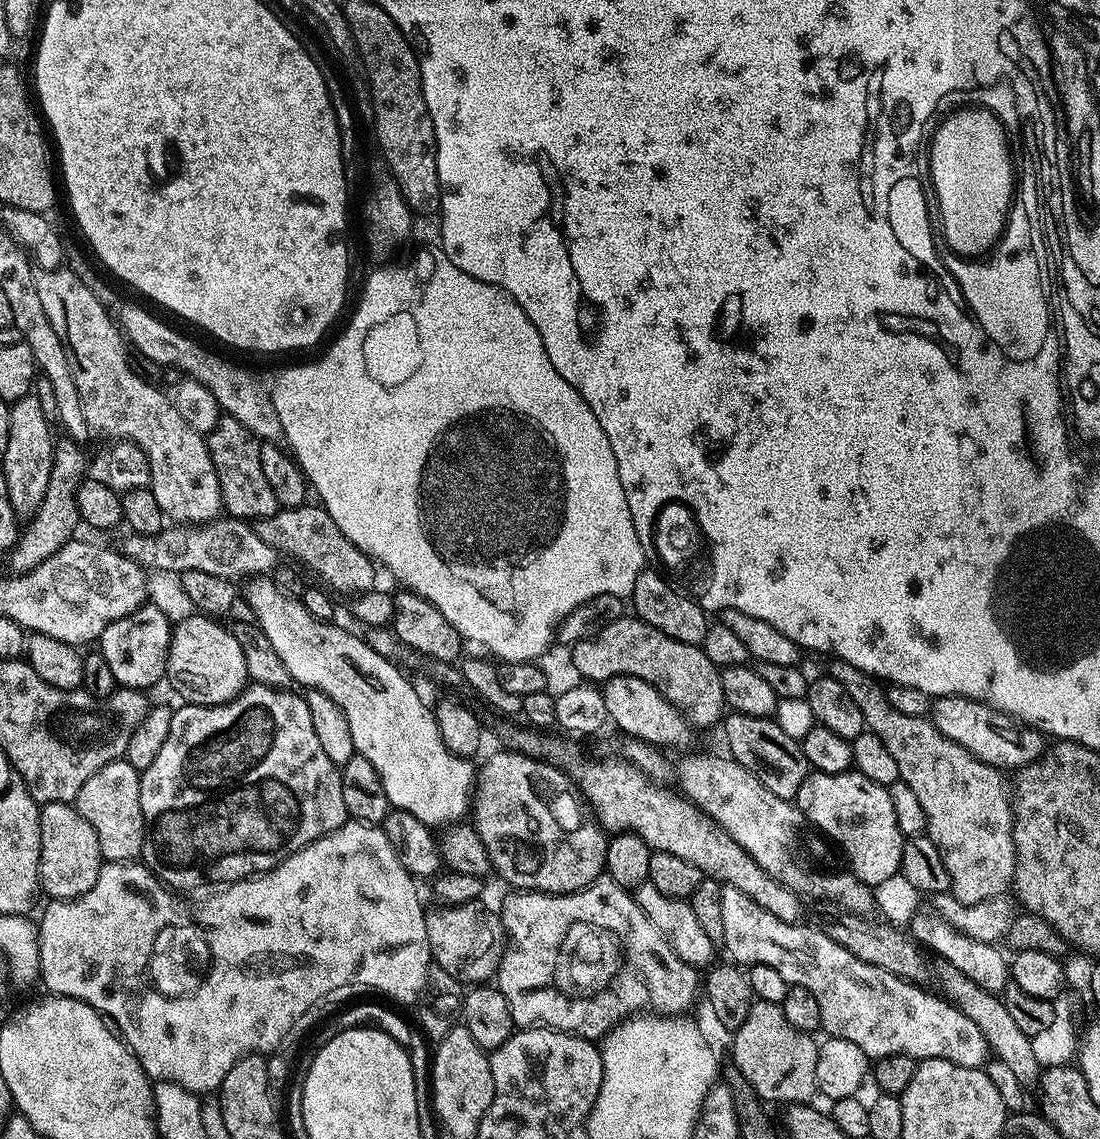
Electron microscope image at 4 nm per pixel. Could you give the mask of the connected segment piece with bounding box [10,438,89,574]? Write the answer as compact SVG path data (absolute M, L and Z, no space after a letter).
M71 438L57 439L52 450L52 469L50 482L46 482L46 498L42 498L42 506L27 521L28 532L21 531L11 549L13 573L34 571L40 563L46 561L65 543L72 540L74 526L81 522L78 514L78 486L89 475L88 460L84 457L81 445Z

